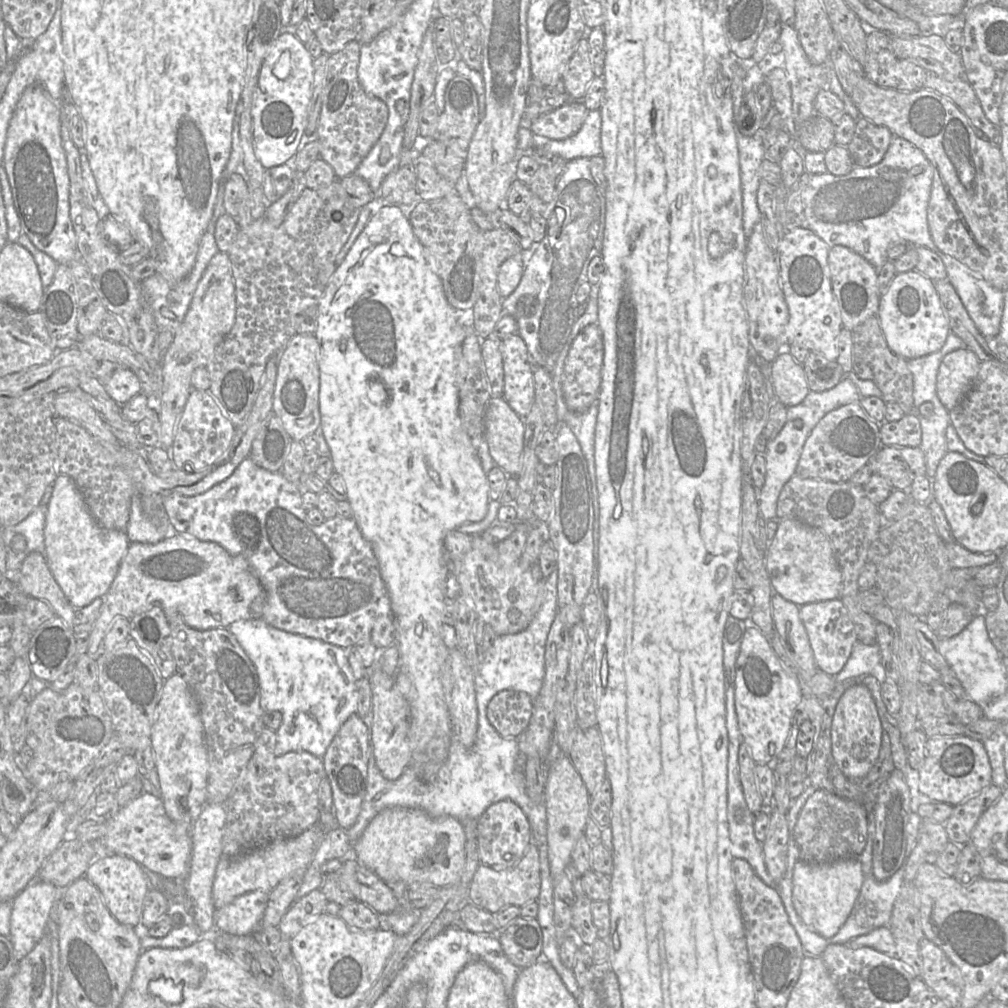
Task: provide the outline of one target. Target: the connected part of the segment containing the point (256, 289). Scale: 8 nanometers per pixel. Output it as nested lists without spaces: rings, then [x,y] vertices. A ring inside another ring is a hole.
[[[336,179],[322,188],[306,187],[279,226],[263,219],[248,227],[239,228],[227,252],[235,283],[235,323],[206,367],[211,380],[209,392],[235,427],[242,425],[252,410],[262,386],[267,362],[279,354],[297,334],[297,317],[307,308],[318,306],[336,269],[336,257],[354,229],[360,209],[351,203],[340,179]]]

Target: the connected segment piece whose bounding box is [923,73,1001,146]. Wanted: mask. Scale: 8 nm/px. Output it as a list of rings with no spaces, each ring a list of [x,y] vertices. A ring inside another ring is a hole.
[[[927,73],[923,88],[934,90],[949,99],[967,116],[972,127],[981,129],[989,142],[1000,145],[1000,127],[987,119],[974,89],[964,77],[946,80],[936,74]]]

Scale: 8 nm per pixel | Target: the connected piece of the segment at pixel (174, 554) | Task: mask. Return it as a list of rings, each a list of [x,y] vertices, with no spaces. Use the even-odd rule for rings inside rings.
[[[171,533],[156,544],[129,543],[119,570],[108,592],[102,598],[100,614],[89,633],[87,651],[90,656],[96,657],[102,651],[103,639],[111,624],[119,616],[130,620],[139,613],[160,607],[168,622],[170,619],[181,619],[187,626],[196,630],[227,628],[238,620],[260,619],[266,602],[266,592],[244,556],[231,555],[215,542]]]

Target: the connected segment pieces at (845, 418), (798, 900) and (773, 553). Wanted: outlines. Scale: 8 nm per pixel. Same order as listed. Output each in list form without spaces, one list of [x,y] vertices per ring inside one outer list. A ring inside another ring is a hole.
[[[860,403],[843,405],[828,412],[811,431],[803,446],[795,475],[829,482],[847,482],[882,446],[880,424],[867,415]]]
[[[858,859],[830,863],[799,861],[794,868],[793,903],[802,921],[820,935],[831,938],[849,917],[860,894],[865,874]]]
[[[796,519],[774,520],[778,525],[766,555],[766,570],[776,593],[797,606],[840,599],[842,572],[826,534]]]

